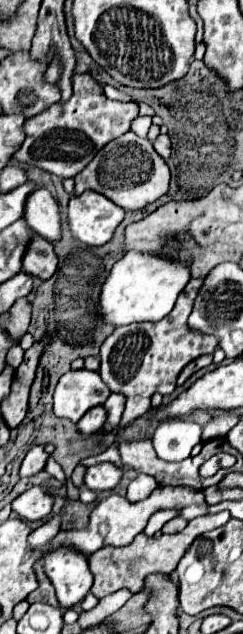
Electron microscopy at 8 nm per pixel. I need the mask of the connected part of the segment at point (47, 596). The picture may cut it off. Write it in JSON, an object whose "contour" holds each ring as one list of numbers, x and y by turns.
{"contour":[[37,561,34,565,34,569,39,581,39,589,33,591,28,597,29,603,35,603,35,601,41,601,41,603,51,603,51,605,57,605,57,599,55,599,54,588,51,585,47,576,39,570,43,568,43,562]]}

